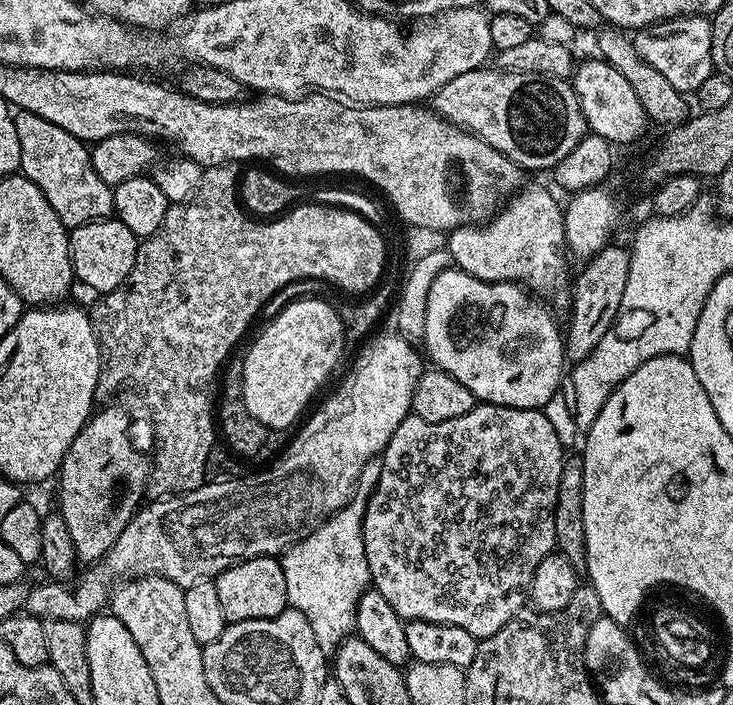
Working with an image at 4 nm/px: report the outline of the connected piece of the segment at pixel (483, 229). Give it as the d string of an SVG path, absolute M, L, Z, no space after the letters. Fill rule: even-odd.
M530 184L521 187L487 222L452 229L447 233L446 247L448 253L452 255L453 265L461 268L466 274L489 280L491 284L501 282L519 284L549 301L560 300L564 295L567 297L570 292L568 264L564 261L564 256L566 257L564 208L546 189Z

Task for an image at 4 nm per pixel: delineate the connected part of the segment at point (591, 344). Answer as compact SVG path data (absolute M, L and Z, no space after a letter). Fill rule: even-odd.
M609 244L596 253L585 264L584 270L572 284L572 308L570 322L564 330L565 359L572 364L585 360L616 320L619 306L622 304L623 291L629 277L629 258L631 251L627 247Z

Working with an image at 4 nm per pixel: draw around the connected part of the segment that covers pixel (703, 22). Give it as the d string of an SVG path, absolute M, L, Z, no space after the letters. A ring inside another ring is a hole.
M676 16L673 20L662 20L659 24L650 24L647 28L639 29L635 33L634 43L637 54L658 70L674 86L674 90L681 94L692 94L706 78L714 74L712 66L712 21L707 16Z

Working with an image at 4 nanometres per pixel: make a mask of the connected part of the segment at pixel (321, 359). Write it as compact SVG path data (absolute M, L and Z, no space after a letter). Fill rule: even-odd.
M296 300L293 304L286 305L261 330L260 337L249 346L248 353L245 354L244 360L242 359L246 410L250 410L250 414L254 414L254 418L258 418L258 422L262 422L270 430L288 427L291 429L313 403L312 395L331 378L343 352L344 324L340 321L339 314L326 301Z

